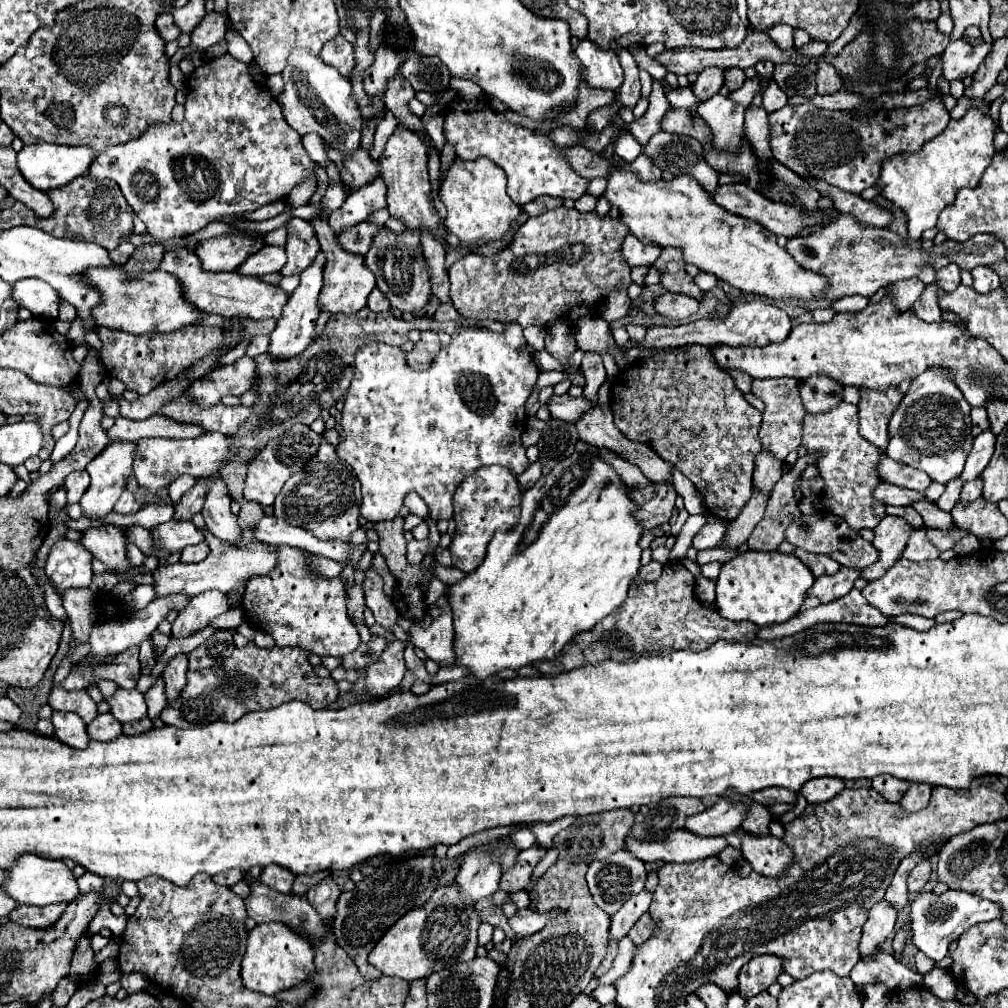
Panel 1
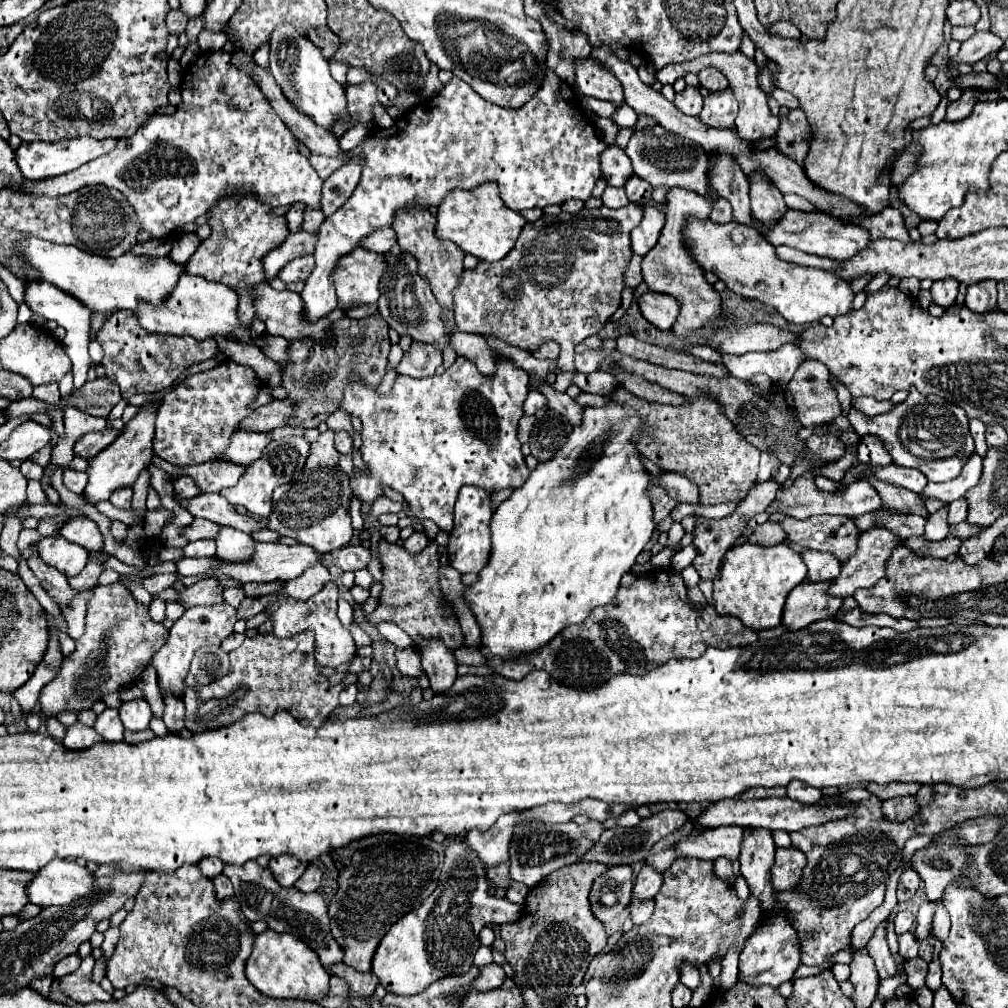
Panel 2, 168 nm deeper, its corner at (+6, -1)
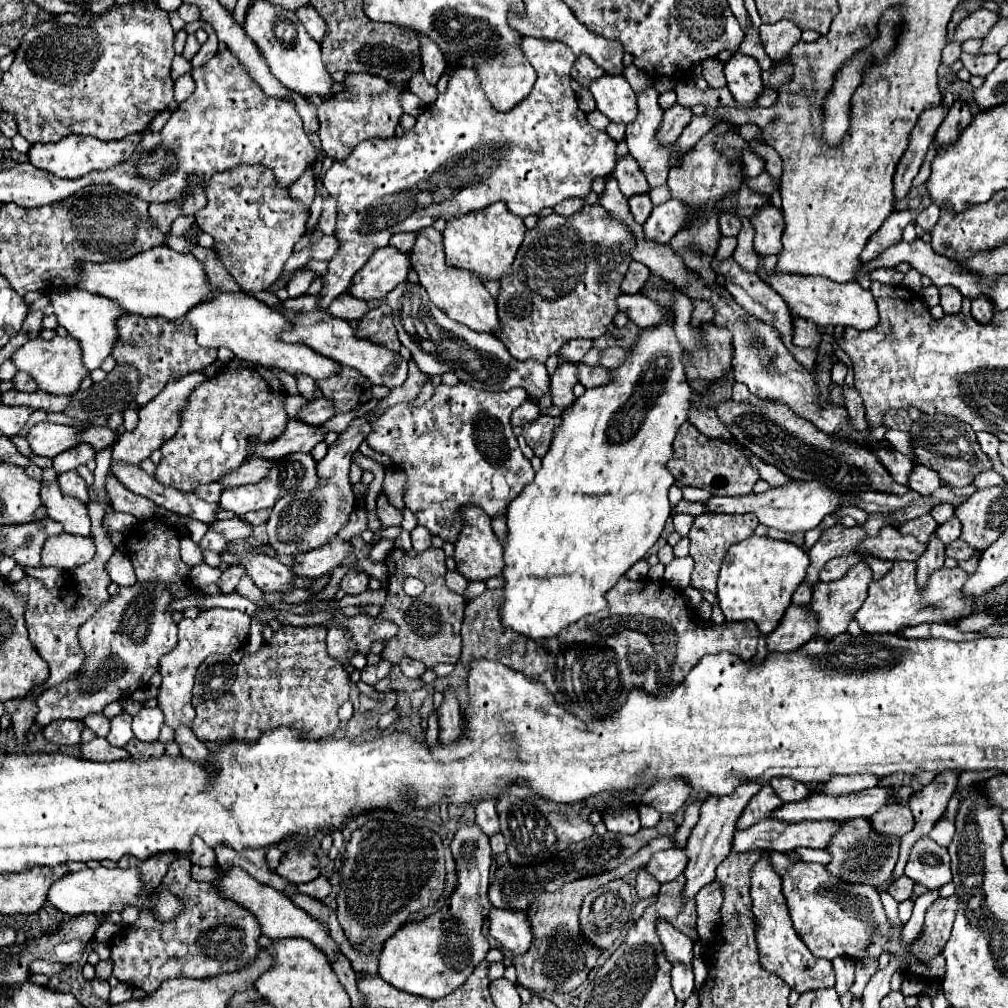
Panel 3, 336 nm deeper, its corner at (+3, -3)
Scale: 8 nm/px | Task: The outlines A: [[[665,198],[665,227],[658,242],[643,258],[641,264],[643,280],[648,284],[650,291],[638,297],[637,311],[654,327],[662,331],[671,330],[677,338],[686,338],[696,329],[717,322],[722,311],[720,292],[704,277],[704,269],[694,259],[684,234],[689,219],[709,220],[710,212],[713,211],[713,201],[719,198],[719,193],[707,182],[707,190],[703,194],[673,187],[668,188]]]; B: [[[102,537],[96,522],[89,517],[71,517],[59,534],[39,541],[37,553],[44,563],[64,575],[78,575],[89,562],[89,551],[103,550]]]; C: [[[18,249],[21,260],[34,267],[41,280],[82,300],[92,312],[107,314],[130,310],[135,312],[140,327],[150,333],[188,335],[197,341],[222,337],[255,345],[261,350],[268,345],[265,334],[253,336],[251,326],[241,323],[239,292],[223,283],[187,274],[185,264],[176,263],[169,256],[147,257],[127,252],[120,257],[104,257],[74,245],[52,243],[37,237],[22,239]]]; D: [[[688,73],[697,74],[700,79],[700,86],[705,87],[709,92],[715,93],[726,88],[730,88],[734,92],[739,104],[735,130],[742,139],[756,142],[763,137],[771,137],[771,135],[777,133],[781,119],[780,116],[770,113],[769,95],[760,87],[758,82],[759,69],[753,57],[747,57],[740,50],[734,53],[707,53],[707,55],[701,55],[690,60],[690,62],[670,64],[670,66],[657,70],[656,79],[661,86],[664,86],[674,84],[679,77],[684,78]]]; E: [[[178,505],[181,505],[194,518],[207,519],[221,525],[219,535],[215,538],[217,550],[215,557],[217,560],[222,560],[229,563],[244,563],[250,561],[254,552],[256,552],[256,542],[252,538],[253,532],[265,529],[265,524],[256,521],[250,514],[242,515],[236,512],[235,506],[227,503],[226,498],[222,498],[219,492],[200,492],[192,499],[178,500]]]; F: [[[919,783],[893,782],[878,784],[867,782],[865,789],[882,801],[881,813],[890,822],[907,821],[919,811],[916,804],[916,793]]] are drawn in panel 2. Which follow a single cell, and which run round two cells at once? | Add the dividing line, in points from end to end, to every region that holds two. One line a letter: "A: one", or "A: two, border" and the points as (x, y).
A: two, border (650, 290), (670, 295), (678, 303), (678, 314), (671, 324), (671, 329)
B: two, border (59, 533), (63, 538), (83, 546), (88, 552)
C: two, border (186, 274), (177, 281), (169, 297), (160, 305), (142, 302), (136, 308), (136, 311)
D: two, border (697, 74), (706, 66), (714, 66), (724, 76), (728, 87)
E: two, border (221, 526), (232, 526), (250, 534)
F: two, border (914, 796), (886, 798), (882, 802)

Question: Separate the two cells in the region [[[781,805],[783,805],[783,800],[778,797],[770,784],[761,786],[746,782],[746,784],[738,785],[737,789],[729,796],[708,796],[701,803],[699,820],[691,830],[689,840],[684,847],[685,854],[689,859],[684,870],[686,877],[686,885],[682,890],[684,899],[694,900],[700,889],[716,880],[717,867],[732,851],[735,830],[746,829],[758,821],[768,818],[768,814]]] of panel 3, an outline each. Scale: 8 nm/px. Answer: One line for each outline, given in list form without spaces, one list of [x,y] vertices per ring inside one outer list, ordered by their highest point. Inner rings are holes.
[[[746,782],[746,784],[738,785],[737,789],[730,793],[729,796],[708,796],[701,803],[699,820],[691,830],[689,840],[687,840],[684,847],[685,854],[689,859],[684,870],[686,885],[682,890],[685,900],[694,900],[700,889],[703,889],[711,881],[716,880],[717,867],[732,851],[732,841],[738,825],[737,821],[739,821],[750,799],[760,791],[761,787],[761,785]]]
[[[762,785],[760,791],[750,799],[749,804],[745,807],[743,814],[737,821],[736,830],[746,829],[762,819],[768,818],[768,814],[781,805],[783,805],[783,800],[778,797],[771,785]]]

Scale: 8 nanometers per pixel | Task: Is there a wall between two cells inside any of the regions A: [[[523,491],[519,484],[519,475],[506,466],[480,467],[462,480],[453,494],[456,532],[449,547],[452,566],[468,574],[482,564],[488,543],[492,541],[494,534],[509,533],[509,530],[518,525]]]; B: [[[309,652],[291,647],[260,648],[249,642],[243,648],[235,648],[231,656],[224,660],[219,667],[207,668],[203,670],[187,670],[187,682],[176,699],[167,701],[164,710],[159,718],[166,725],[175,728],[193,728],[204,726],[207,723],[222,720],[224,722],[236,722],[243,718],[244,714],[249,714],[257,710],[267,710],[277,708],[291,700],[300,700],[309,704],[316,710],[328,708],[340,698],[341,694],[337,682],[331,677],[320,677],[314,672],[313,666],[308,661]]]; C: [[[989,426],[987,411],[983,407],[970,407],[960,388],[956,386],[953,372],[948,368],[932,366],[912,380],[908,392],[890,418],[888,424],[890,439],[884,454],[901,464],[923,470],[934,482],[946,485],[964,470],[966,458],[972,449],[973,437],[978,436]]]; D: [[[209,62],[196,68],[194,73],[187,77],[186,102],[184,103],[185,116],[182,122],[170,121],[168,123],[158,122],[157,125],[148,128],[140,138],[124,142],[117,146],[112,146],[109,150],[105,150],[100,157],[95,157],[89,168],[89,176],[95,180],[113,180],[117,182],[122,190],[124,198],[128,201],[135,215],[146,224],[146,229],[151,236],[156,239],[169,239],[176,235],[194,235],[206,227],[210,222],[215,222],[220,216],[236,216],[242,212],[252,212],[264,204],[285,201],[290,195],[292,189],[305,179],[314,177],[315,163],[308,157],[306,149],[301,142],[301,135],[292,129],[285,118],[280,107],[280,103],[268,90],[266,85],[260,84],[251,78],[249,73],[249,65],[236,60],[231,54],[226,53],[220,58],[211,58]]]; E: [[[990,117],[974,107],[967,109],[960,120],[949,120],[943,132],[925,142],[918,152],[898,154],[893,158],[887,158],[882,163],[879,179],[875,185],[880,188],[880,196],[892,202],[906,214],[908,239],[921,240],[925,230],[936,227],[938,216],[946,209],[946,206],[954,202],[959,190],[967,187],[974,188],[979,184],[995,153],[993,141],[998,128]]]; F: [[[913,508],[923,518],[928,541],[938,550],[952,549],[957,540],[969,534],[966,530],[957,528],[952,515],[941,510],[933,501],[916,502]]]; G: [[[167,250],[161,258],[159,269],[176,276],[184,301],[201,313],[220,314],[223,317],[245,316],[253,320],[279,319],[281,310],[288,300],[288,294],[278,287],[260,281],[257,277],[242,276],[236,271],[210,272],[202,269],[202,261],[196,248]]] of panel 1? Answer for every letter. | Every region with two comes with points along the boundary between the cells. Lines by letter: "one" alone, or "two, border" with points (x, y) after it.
A: one
B: one
C: two, border (971, 407), (969, 418), (971, 421), (970, 432), (973, 436)
D: one
E: one
F: two, border (956, 527), (948, 531), (931, 527), (925, 528)
G: one

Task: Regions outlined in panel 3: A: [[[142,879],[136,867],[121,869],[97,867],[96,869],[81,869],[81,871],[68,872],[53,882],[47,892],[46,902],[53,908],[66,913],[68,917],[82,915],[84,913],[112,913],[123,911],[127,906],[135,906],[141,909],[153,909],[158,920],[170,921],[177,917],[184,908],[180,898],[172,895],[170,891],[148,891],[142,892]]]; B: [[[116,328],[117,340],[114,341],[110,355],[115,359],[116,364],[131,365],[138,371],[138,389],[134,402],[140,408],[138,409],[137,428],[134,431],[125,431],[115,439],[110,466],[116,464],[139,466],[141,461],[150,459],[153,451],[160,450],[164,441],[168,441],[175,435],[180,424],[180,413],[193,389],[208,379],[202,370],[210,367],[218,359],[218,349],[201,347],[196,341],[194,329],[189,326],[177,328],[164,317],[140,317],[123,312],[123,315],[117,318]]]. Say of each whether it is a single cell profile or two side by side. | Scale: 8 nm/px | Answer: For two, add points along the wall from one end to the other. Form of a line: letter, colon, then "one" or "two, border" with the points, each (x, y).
A: one
B: two, border (201, 372), (188, 372), (179, 378), (171, 379), (140, 408)

